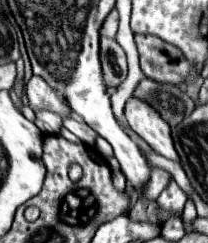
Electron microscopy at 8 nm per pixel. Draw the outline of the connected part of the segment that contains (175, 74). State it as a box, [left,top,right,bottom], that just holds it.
[134,35,190,85]

